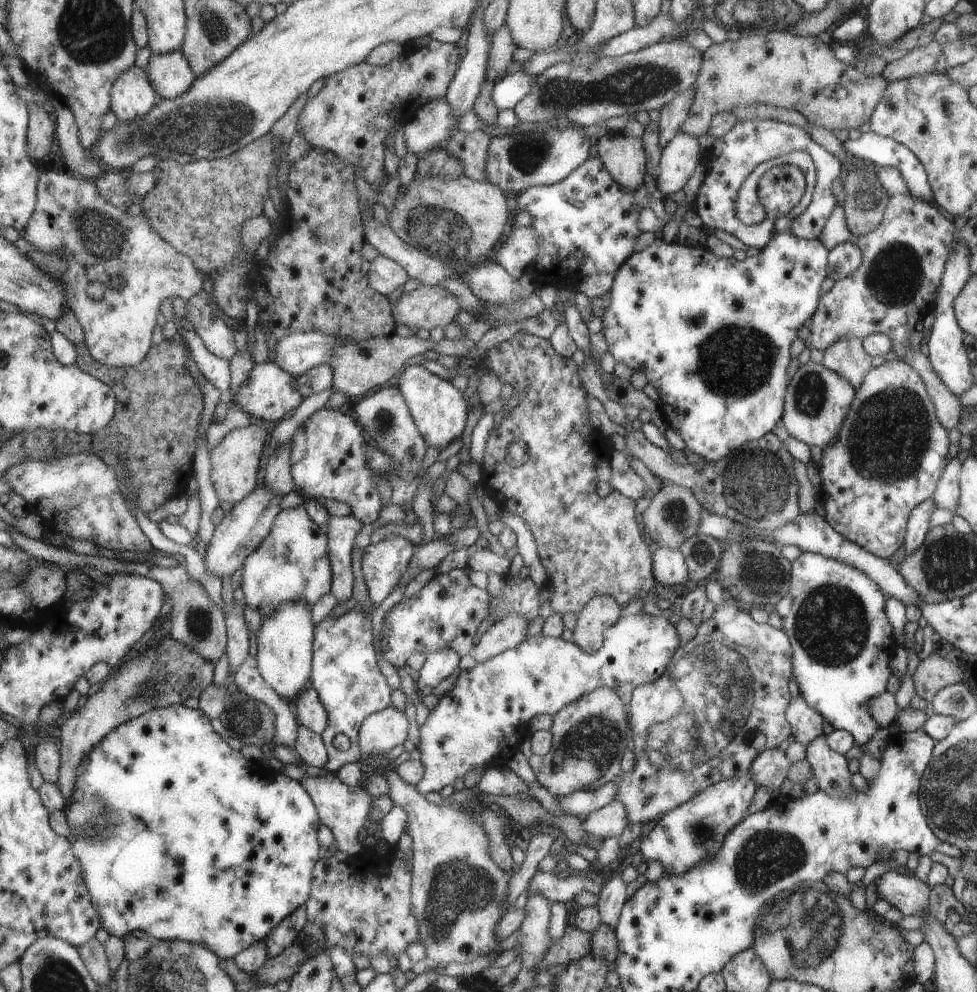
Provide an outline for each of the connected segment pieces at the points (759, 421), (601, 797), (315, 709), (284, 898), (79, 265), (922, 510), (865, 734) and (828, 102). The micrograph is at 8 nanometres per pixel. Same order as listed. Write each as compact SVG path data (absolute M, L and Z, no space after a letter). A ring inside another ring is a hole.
M794 150L794 152L788 152L784 154L784 156L771 158L770 160L766 160L766 162L758 164L750 173L750 176L747 176L746 180L740 185L737 194L736 217L742 223L748 225L759 223L766 218L764 205L760 202L760 197L757 193L758 182L766 172L778 165L794 165L798 167L804 173L806 188L802 198L800 198L796 206L794 206L788 214L775 218L775 228L779 234L772 237L768 246L761 249L758 254L751 254L746 257L746 260L738 261L733 256L718 258L718 256L714 256L714 254L708 254L708 252L704 252L706 247L703 245L686 245L686 248L678 250L680 260L676 260L676 245L678 245L676 241L672 244L666 244L662 238L656 238L656 241L652 242L652 246L648 246L640 252L634 252L632 258L629 258L628 262L614 274L615 279L610 290L611 305L601 316L603 320L603 329L601 332L604 333L606 337L609 351L613 354L613 357L617 362L624 361L630 368L633 368L634 372L636 370L644 370L644 372L646 372L648 383L656 388L660 396L658 407L664 414L664 418L669 422L669 426L674 428L674 430L682 436L687 448L696 454L700 454L702 458L709 461L719 461L722 457L726 457L728 453L738 449L739 446L745 442L758 440L765 434L770 434L775 431L777 427L780 427L780 420L784 416L787 408L787 388L792 380L791 344L796 340L796 337L798 337L797 330L800 328L800 325L806 319L809 319L818 308L820 284L822 284L824 278L826 278L826 260L829 260L828 250L824 248L821 240L799 239L792 233L787 232L789 224L811 204L813 190L816 184L816 165L806 150ZM682 262L686 264L688 270L678 270L678 268L680 268L678 264L682 264Z
M619 780L607 782L606 785L599 786L596 790L576 791L569 795L559 794L551 796L561 804L567 814L578 817L587 815L589 812L598 810L615 800L616 790L619 787Z
M313 688L306 689L298 695L295 704L299 724L322 735L330 724L330 716L326 707L320 702L318 691Z
M183 703L149 710L108 734L84 757L77 773L79 795L74 794L69 805L63 810L71 826L70 838L77 858L82 861L83 873L93 901L99 908L104 928L111 935L126 938L131 932L144 930L150 938L154 937L157 941L200 943L225 961L234 959L238 953L242 953L256 941L264 941L275 926L280 925L296 909L308 902L312 893L314 868L320 858L317 833L320 828L320 816L314 799L298 780L290 779L280 771L276 772L272 767L264 766L260 761L248 760L241 751L232 749L214 732L208 715L203 710L187 708Z
M50 170L50 172L43 172L41 176L41 183L39 186L39 206L36 209L35 216L32 217L31 224L28 225L26 230L26 240L34 244L38 250L46 252L63 252L68 258L70 263L69 269L65 272L60 281L64 281L69 292L69 297L73 312L76 314L80 324L84 328L86 334L86 342L90 345L91 353L94 355L97 361L104 363L105 365L112 365L113 367L135 367L139 362L143 361L143 358L147 356L152 348L151 338L152 332L154 332L154 326L157 325L157 316L159 306L165 298L182 298L184 301L200 295L208 285L208 281L203 274L195 267L196 262L191 259L188 255L182 254L177 251L171 243L166 240L156 231L152 229L148 218L144 214L132 216L130 212L127 212L126 208L116 206L112 204L99 189L95 180L86 179L80 175L76 175L71 171L68 172L56 172L56 170ZM122 276L126 281L126 286L122 290L114 290L111 287L111 283L114 278ZM94 281L104 282L108 288L108 292L102 300L96 300L91 297L89 288Z
M930 497L923 500L911 513L910 520L907 522L906 540L904 548L906 555L914 552L926 538L930 527L930 516L939 508L936 501Z
M804 551L796 560L792 563L791 583L788 592L784 598L781 598L774 606L774 610L778 613L778 616L782 619L783 629L790 636L792 650L795 650L795 678L799 684L800 696L820 714L824 714L824 718L828 719L828 722L834 729L842 729L849 732L855 738L856 745L863 745L868 742L872 735L878 730L878 723L872 718L869 711L869 702L871 698L882 694L886 691L886 684L889 684L888 678L890 678L890 668L888 668L888 662L894 654L894 640L892 640L892 626L888 622L888 616L886 616L886 596L882 594L882 590L879 587L879 583L875 579L871 579L864 571L858 570L856 567L844 564L839 560L825 557L821 554L814 554Z
M774 31L762 36L740 37L735 42L726 40L720 44L712 43L704 53L701 71L694 82L694 102L686 120L679 126L678 133L698 139L709 132L711 118L714 118L717 112L731 112L736 106L759 103L780 106L786 110L798 110L808 122L831 131L843 128L864 130L888 83L882 75L868 76L862 68L840 61L830 46L820 42L817 37Z

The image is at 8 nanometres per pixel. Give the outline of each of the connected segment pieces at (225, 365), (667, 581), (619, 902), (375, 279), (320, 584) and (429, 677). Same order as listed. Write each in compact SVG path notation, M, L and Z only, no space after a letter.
M192 331L183 334L192 350L191 356L201 373L222 393L229 389L231 383L231 364L226 359L214 356L204 344L204 341Z
M660 547L655 552L655 579L666 586L678 586L690 578L687 558L679 547Z
M622 870L616 873L599 892L597 907L601 922L614 929L618 924L622 907L626 902L626 887L622 879Z
M378 255L371 262L368 280L371 287L380 294L387 295L394 292L400 285L404 286L409 274L400 263L394 262L391 258Z
M308 504L281 510L266 540L244 561L241 582L245 604L257 608L262 618L287 602L306 601L314 609L315 602L331 592L334 575L329 548L326 531L310 518Z
M452 649L437 650L427 655L427 659L419 671L416 690L421 696L431 694L432 690L444 680L448 678L454 669L458 667L460 656Z

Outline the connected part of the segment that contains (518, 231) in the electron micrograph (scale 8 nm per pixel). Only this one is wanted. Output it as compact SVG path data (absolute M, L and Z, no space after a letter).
M525 226L512 229L512 234L496 250L494 259L516 279L525 271L536 256L539 247L539 238L532 227Z

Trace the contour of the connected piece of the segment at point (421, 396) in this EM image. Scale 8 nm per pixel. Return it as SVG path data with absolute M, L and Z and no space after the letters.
M420 365L403 366L397 374L400 374L397 387L403 392L411 414L426 439L427 446L443 450L449 443L461 438L469 409L467 399L462 396L462 392L450 381L428 372Z

